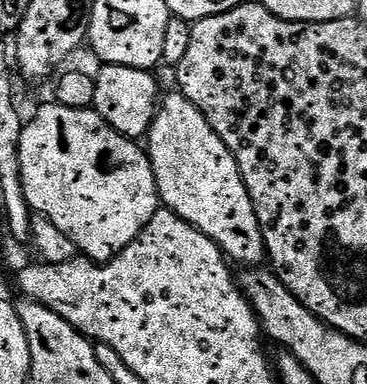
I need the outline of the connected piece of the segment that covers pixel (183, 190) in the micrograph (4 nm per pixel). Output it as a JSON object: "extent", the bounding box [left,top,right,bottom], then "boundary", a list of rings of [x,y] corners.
{"extent":[145,94,268,269],"boundary":[[[174,94],[162,96],[161,106],[151,122],[151,130],[145,136],[145,150],[151,156],[151,168],[162,206],[205,233],[205,237],[212,239],[232,264],[240,263],[243,269],[258,268],[262,264],[259,262],[268,258],[267,246],[257,221],[255,206],[249,197],[249,189],[241,177],[241,169],[233,153],[229,153],[225,141],[213,133],[213,125],[205,121],[201,109],[197,109],[197,105],[193,105],[193,101],[186,99],[183,94]]]}

